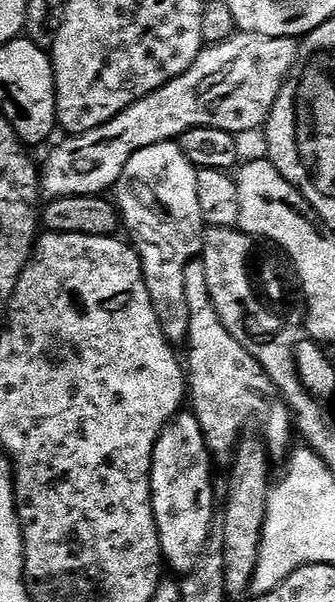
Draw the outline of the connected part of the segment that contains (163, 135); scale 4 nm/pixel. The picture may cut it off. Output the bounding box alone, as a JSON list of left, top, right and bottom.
[41,31,299,201]

